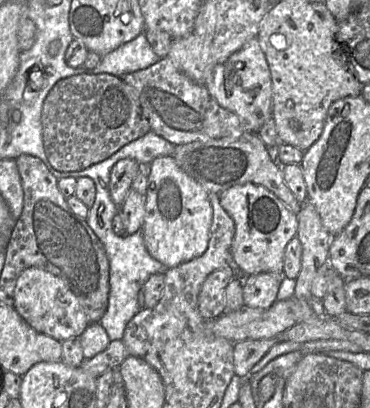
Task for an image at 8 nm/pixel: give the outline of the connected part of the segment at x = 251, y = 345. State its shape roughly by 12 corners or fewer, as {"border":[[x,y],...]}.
{"border":[[280,340],[235,343],[234,374],[246,379],[252,367]]}

